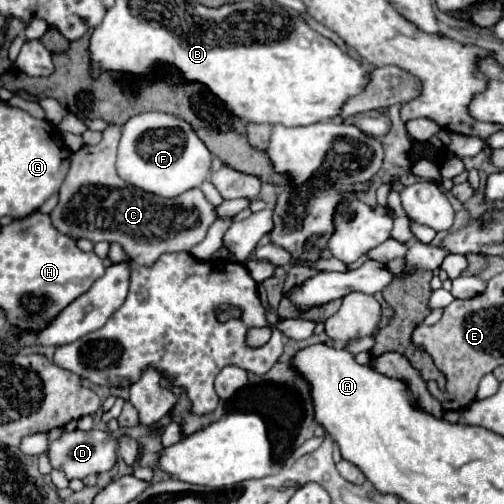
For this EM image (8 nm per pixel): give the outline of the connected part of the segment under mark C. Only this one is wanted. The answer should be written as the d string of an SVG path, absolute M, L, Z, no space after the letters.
M110 126L108 130L104 130L104 138L100 144L82 146L78 152L72 154L68 176L64 178L64 184L60 188L60 202L52 210L54 226L74 240L88 238L94 244L100 240L118 242L128 254L128 258L138 266L152 266L164 252L190 252L196 244L204 240L210 224L216 220L214 206L206 200L200 188L192 188L176 198L162 198L124 182L116 172L118 140L120 140L120 126Z

